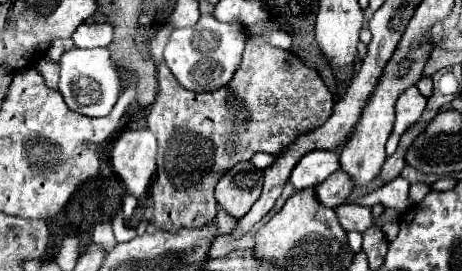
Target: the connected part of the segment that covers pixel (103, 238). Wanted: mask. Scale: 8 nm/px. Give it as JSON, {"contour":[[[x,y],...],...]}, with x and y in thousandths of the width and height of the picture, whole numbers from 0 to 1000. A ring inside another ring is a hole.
{"contour":[[[216,823],[203,838],[203,889],[225,904],[229,926],[238,926],[247,904],[251,904],[251,882],[247,882],[247,860],[242,860],[242,830],[238,823]]]}

